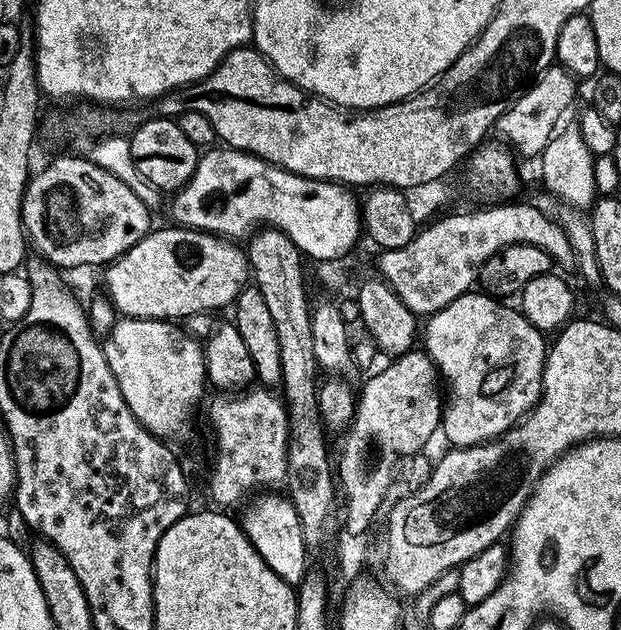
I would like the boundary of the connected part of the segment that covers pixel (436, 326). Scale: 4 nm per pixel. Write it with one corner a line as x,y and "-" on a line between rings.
469,290
427,317
428,329
422,332
423,347
435,362
439,375
448,379
446,403
442,408
442,436
444,432
449,445
457,448
469,448
472,444
496,439
520,423
540,399
546,359
545,337
524,317
523,312
515,307
507,308
504,304
507,303
483,291

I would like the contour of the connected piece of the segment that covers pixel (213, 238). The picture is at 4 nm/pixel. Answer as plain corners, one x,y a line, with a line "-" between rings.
171,226
149,231
126,254
107,265
108,289
115,311
121,317
133,320
166,320
180,322
200,312
211,313
212,308
224,308
233,303
250,280
247,255
235,248
235,243
210,232
198,232
195,228

